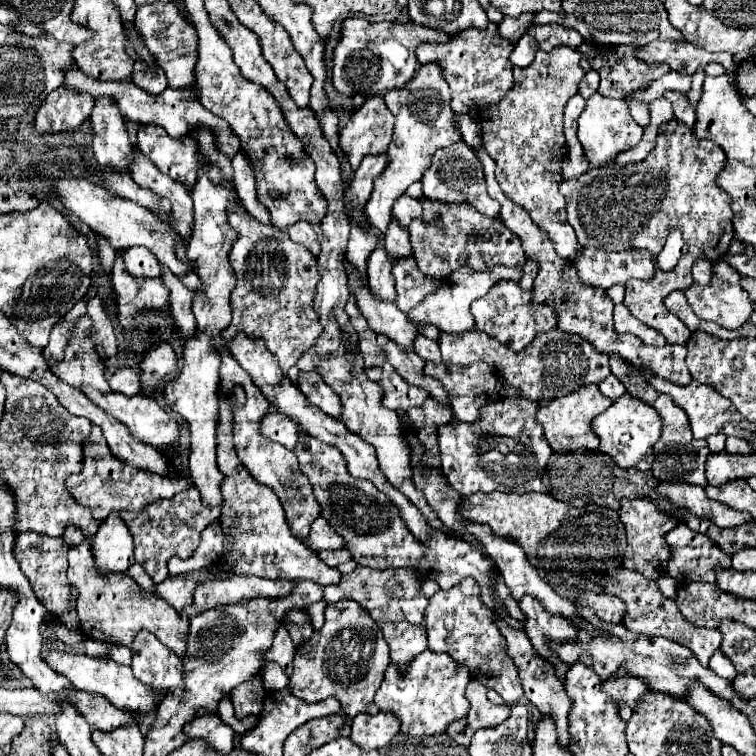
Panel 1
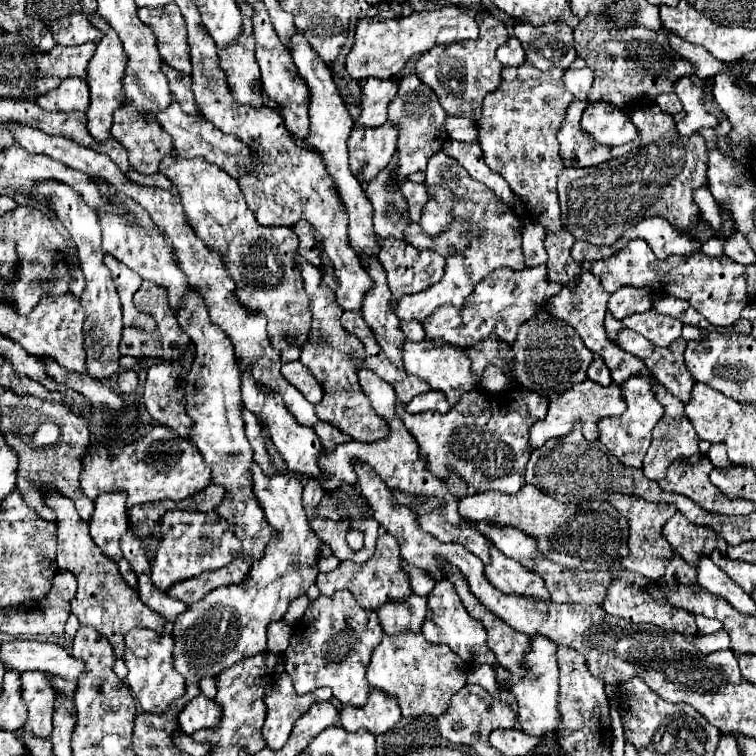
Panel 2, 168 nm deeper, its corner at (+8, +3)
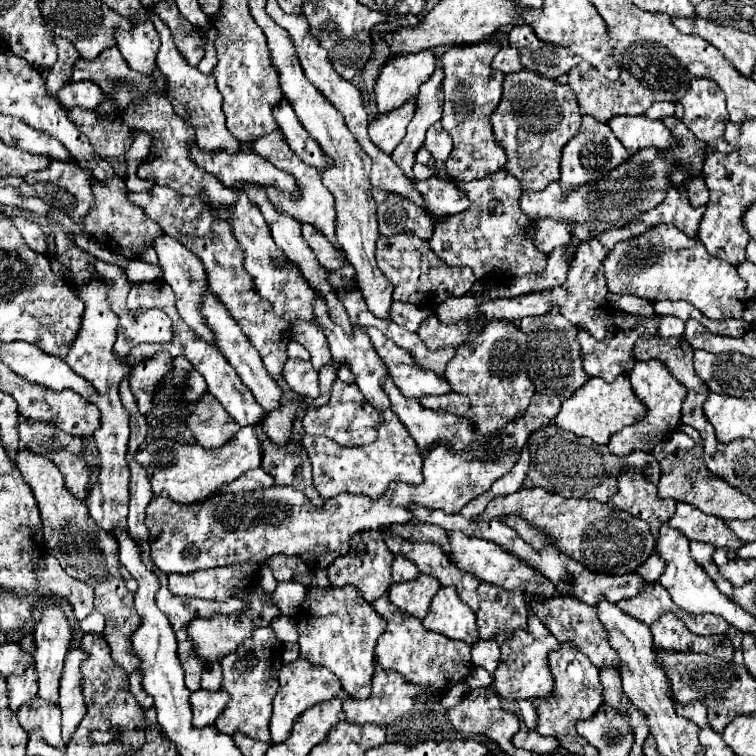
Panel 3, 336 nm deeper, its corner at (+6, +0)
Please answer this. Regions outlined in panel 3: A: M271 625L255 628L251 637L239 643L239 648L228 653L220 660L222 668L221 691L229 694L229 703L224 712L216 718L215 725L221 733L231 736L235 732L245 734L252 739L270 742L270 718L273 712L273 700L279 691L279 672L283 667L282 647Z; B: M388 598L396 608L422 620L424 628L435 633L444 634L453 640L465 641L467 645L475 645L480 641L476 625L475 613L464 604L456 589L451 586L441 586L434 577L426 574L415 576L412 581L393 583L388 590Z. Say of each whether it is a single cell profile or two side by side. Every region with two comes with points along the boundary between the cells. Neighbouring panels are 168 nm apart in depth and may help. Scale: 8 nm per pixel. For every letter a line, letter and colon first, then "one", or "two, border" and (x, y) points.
A: one
B: two, border (440, 585), (431, 599), (423, 620)

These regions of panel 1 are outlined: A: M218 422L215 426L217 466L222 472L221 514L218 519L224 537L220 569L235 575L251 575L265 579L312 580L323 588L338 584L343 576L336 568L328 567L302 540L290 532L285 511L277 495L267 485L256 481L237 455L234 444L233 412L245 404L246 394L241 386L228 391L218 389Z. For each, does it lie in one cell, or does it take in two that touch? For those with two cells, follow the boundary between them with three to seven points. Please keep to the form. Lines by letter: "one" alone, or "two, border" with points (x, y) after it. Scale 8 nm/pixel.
A: one

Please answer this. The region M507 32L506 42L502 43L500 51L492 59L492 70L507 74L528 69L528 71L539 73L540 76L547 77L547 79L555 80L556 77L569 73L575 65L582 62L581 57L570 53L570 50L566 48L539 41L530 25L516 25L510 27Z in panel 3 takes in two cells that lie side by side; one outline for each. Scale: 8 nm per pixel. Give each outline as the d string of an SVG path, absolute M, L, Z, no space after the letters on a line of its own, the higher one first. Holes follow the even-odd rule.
M516 25L507 32L506 43L519 51L523 69L539 73L547 79L555 80L582 62L581 57L566 48L539 41L530 25Z
M502 43L500 51L492 59L492 70L501 71L502 74L517 73L523 69L519 51L510 47L509 43Z

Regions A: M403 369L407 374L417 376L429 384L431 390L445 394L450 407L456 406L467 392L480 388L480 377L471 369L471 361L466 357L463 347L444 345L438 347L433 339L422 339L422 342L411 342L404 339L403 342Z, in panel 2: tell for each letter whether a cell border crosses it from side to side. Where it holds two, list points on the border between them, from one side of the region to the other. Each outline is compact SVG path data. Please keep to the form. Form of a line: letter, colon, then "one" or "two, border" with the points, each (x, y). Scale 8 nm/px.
A: one

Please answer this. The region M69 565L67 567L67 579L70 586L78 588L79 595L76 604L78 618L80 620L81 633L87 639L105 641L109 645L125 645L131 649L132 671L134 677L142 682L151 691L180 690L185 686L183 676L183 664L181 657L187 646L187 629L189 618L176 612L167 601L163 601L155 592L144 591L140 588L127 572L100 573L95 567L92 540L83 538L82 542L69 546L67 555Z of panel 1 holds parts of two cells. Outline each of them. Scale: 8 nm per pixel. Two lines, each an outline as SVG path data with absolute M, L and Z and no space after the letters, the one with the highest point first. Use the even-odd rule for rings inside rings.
M89 537L69 546L67 559L68 582L79 591L76 610L80 620L79 630L85 638L105 641L109 645L131 647L137 633L147 630L178 657L183 656L187 646L187 629L190 625L187 616L176 612L155 592L144 591L127 575L127 572L106 574L98 572L98 568L95 567L92 540Z
M143 630L134 637L132 646L134 677L151 691L180 690L185 686L181 657L167 649L153 633Z

